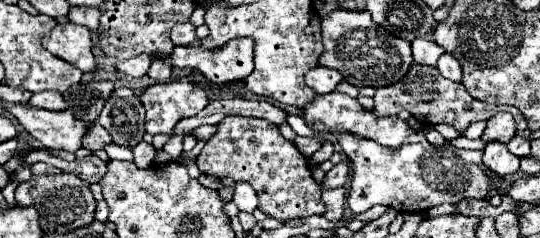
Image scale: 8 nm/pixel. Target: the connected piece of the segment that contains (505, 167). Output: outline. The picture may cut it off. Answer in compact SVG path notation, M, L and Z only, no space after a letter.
M490 142L484 148L484 164L496 172L498 176L508 176L520 170L520 158L512 156L506 148L506 144Z

